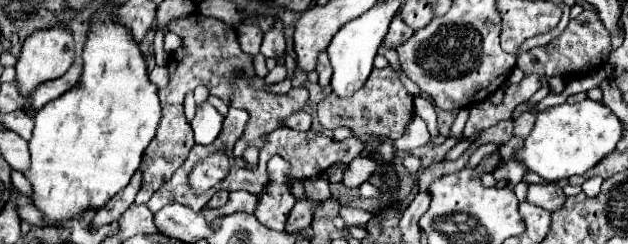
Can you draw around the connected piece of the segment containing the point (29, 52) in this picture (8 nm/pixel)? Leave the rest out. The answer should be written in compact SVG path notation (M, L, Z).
M50 27L42 33L34 33L22 45L18 63L16 63L16 87L22 97L30 97L30 93L44 81L52 81L62 77L68 67L74 63L74 39L72 33L62 27Z

